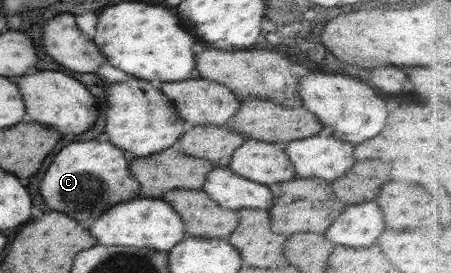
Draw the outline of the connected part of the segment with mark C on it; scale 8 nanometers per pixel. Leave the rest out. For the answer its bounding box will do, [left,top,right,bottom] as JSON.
[38,142,140,220]

